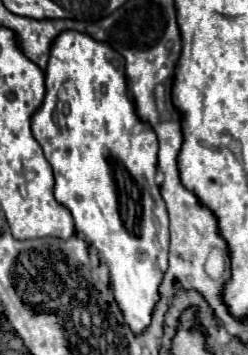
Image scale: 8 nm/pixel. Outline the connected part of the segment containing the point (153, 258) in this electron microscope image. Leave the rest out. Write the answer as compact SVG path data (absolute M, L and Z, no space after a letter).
M77 31L61 33L51 47L51 59L45 71L45 101L33 115L31 129L53 167L55 199L69 209L75 231L85 237L97 251L99 261L107 265L115 303L133 335L141 335L151 325L155 305L161 297L159 287L167 271L169 217L155 183L157 137L135 113L135 105L127 93L125 61L121 61L121 55L113 53L109 45L93 41L89 35Z

